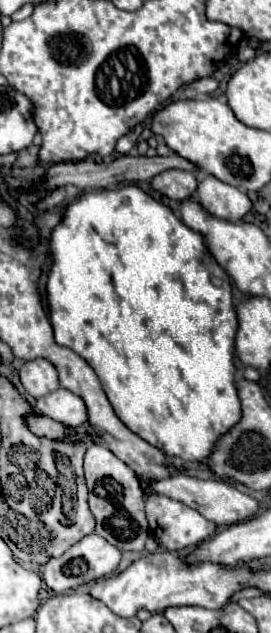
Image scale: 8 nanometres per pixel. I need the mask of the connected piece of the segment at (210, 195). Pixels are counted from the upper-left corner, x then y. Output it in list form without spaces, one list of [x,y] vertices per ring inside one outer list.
[[[216,176],[202,178],[196,196],[210,214],[228,222],[238,222],[252,210],[252,202],[246,192],[218,180]]]

